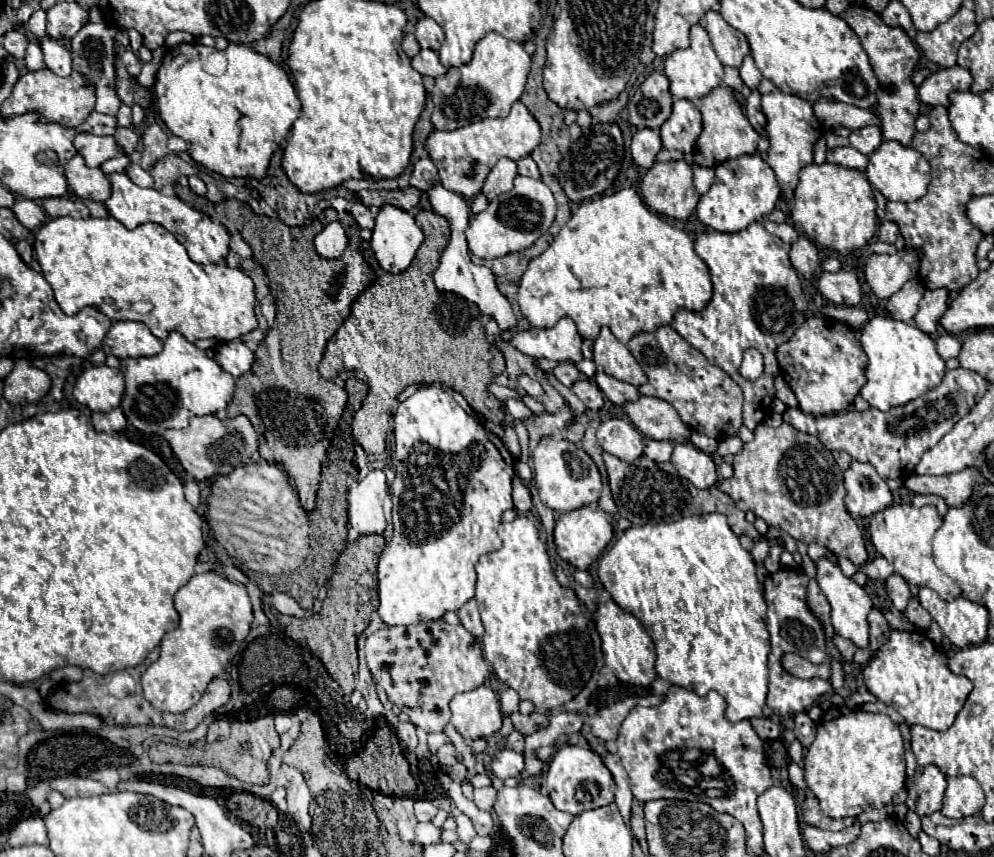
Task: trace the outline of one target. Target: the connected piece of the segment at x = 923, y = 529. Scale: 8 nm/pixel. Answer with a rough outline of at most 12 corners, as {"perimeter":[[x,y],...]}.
{"perimeter":[[895,503],[871,517],[875,549],[907,583],[941,599],[961,587],[937,569],[935,505]]}

